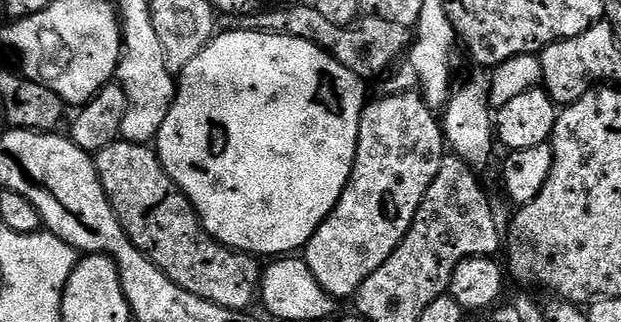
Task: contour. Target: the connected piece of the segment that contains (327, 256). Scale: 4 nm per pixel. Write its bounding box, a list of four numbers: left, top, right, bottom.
[305,92,445,300]

